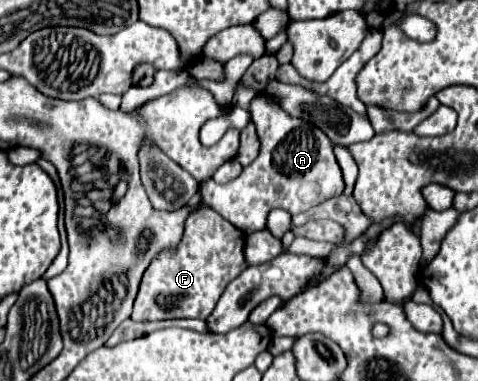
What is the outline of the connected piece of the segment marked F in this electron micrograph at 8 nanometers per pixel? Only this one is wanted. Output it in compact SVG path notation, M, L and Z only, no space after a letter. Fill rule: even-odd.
M201 208L185 220L185 232L177 246L159 252L143 274L133 304L133 320L167 320L167 318L199 318L207 320L221 292L245 268L243 258L245 234L225 222L213 208ZM165 300L165 306L161 302Z

